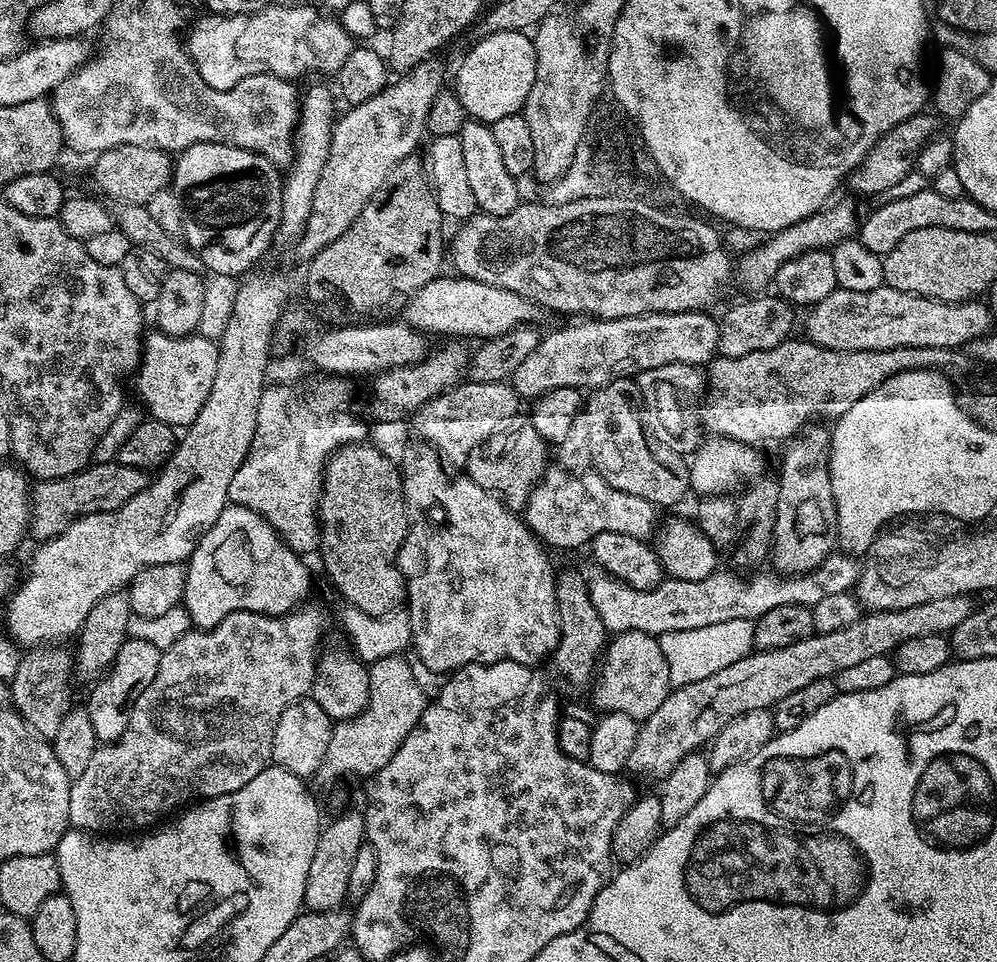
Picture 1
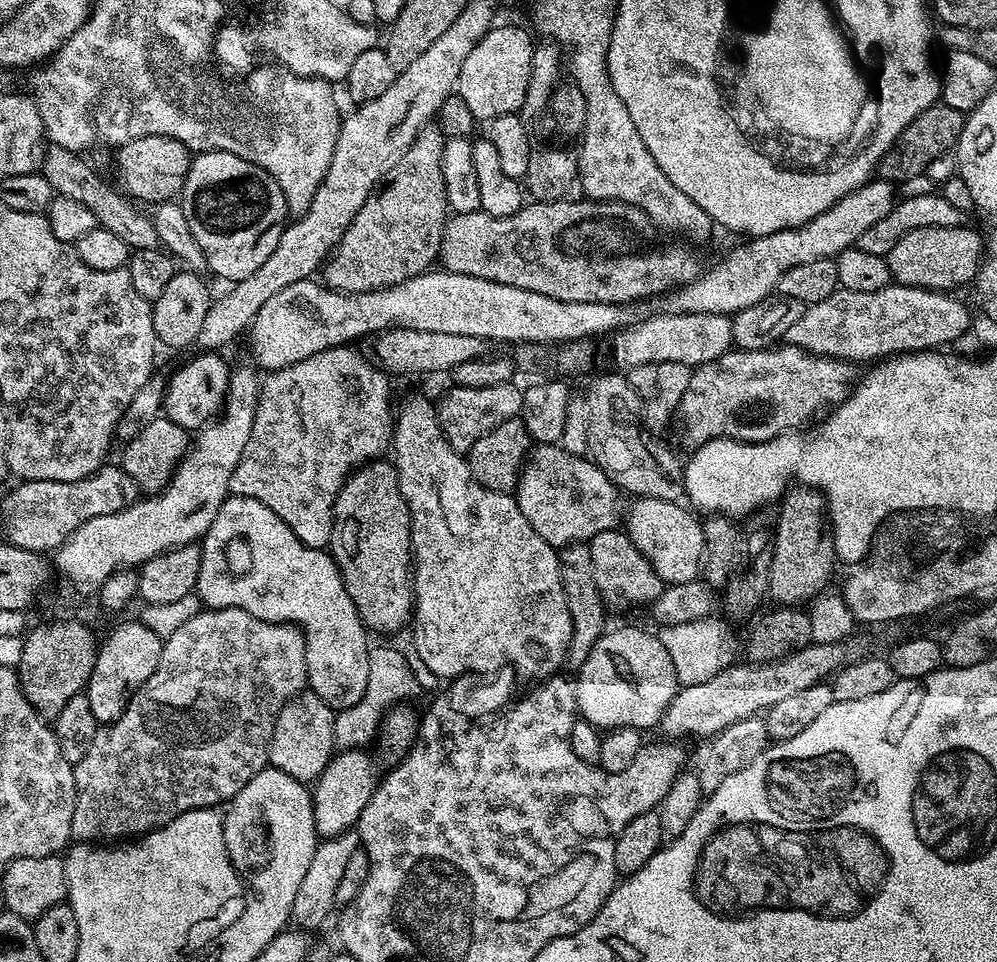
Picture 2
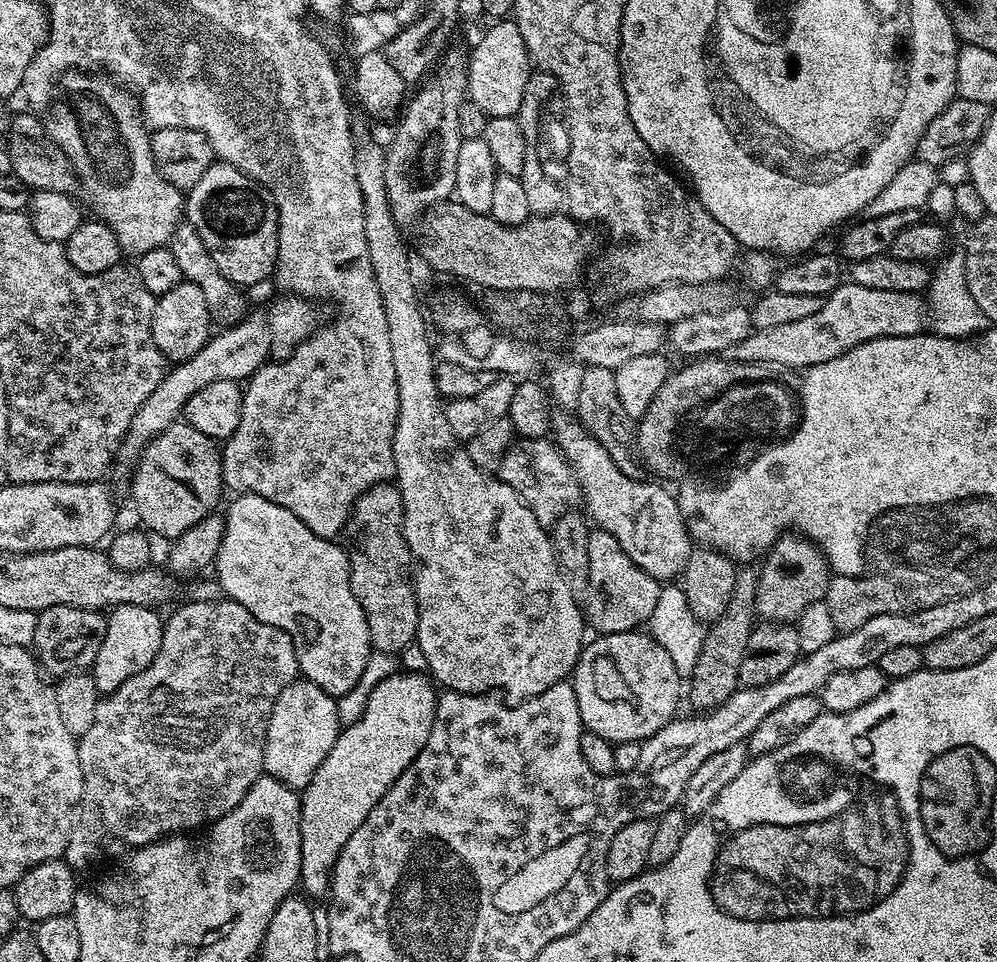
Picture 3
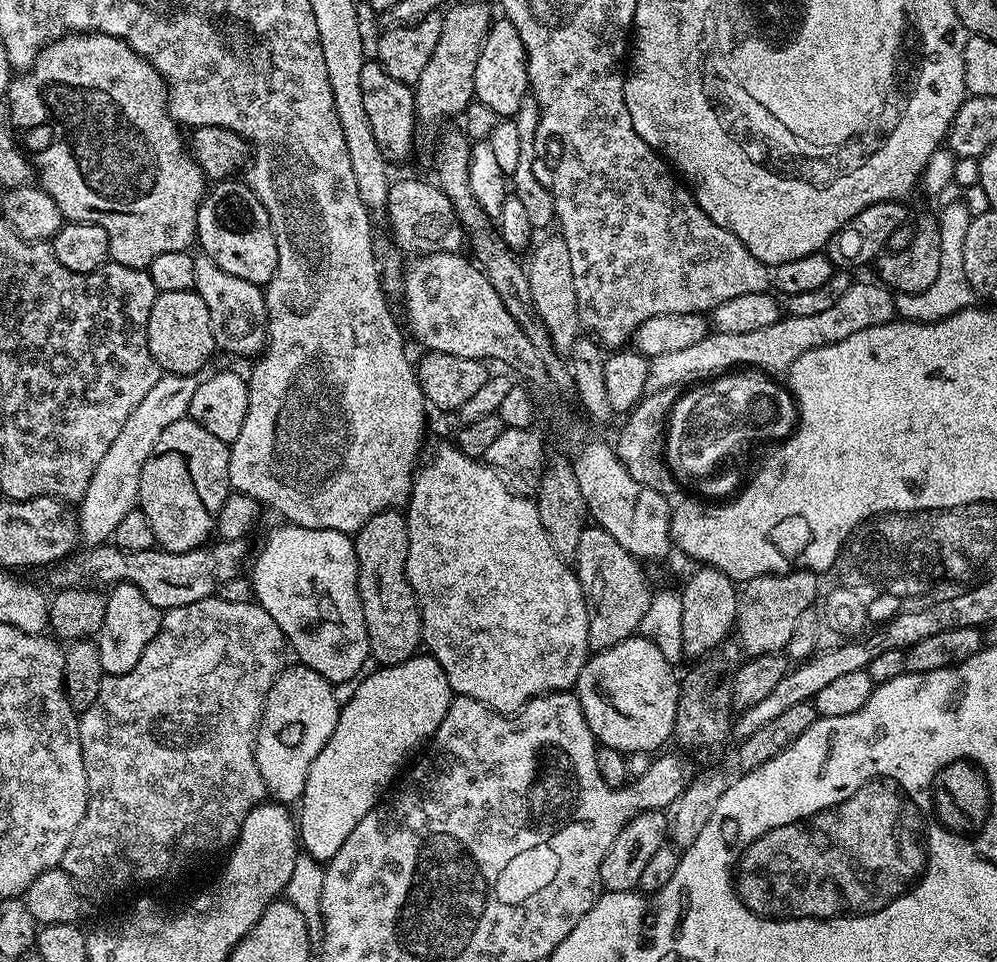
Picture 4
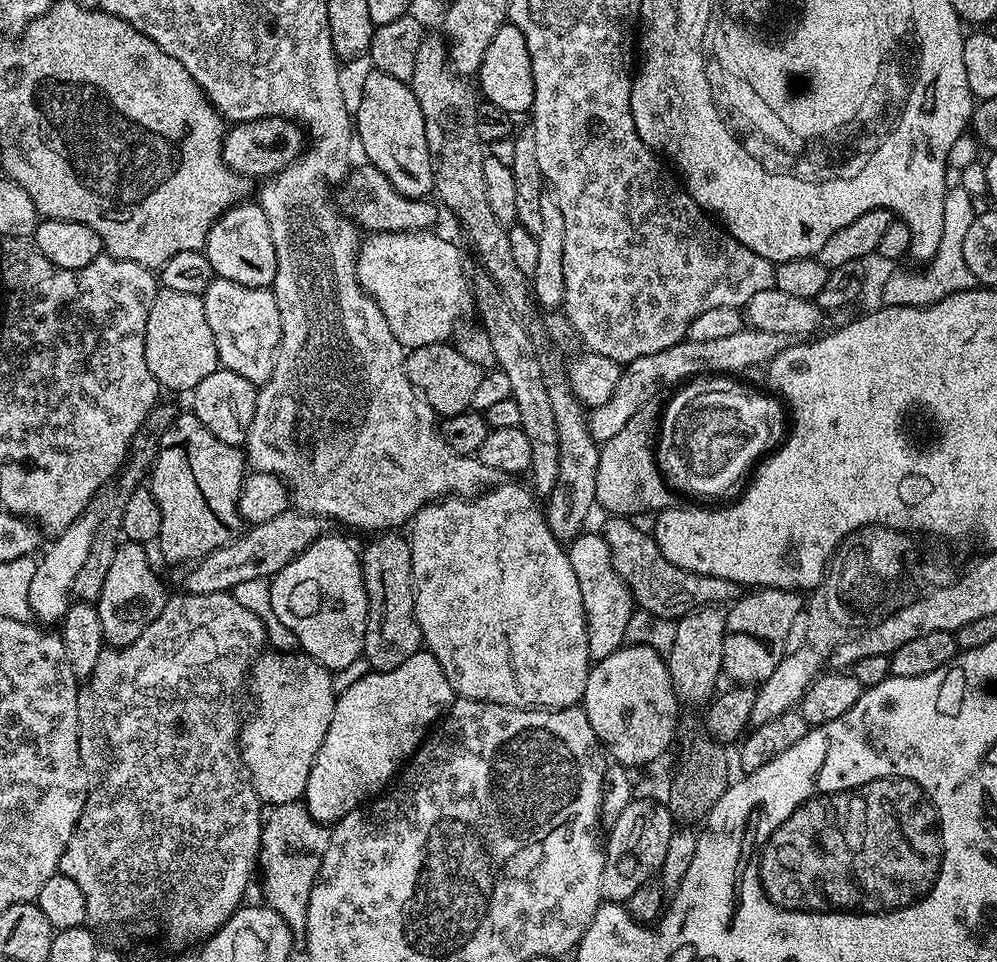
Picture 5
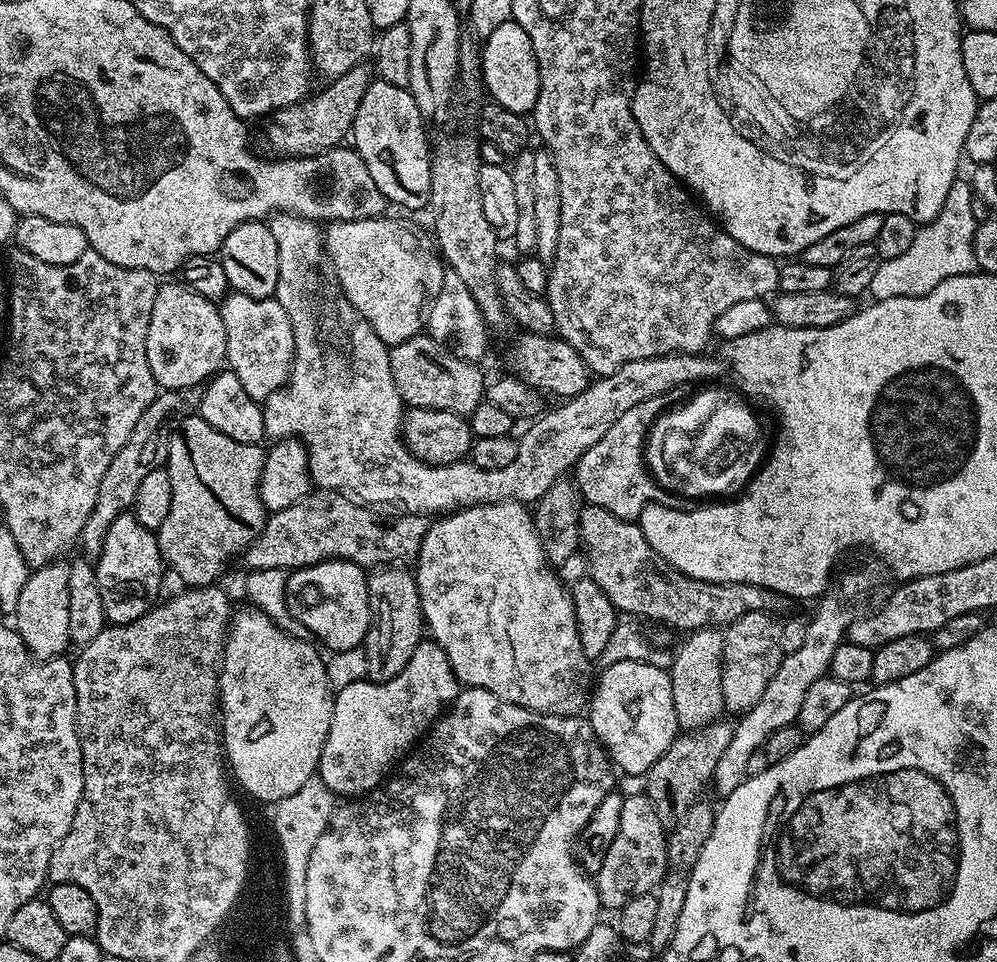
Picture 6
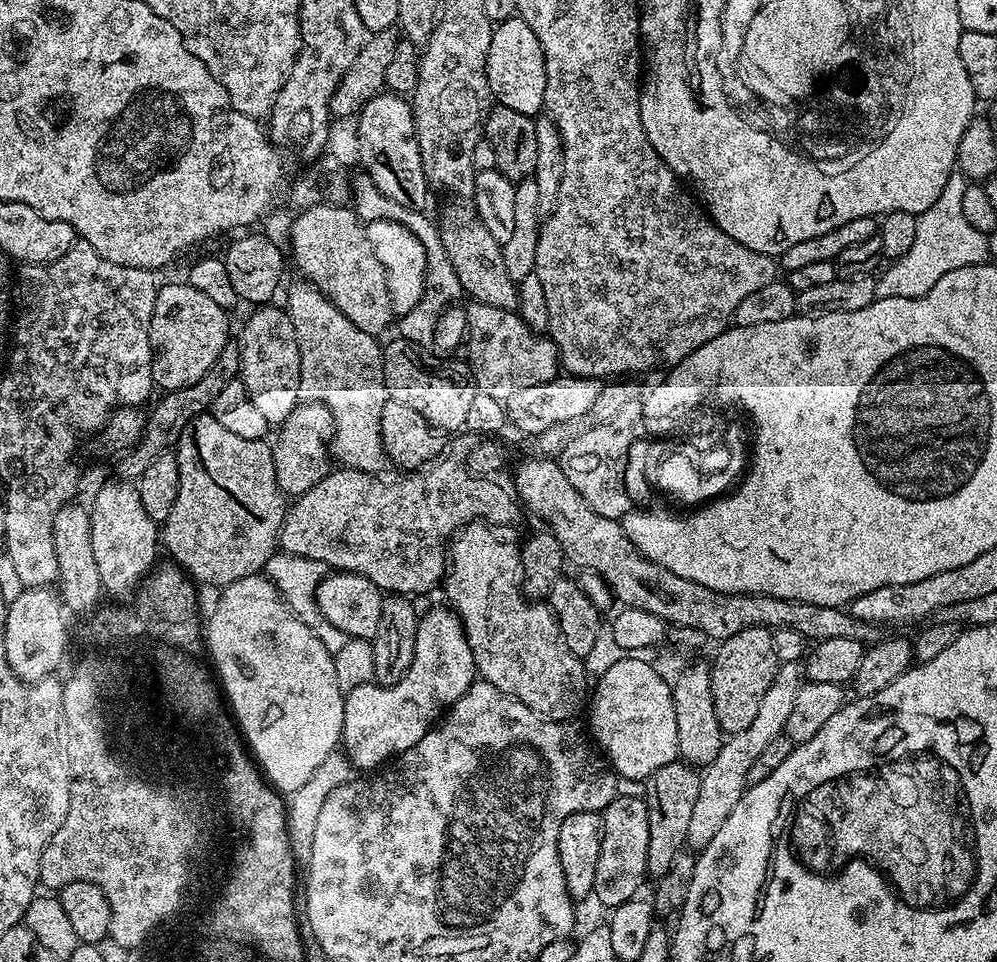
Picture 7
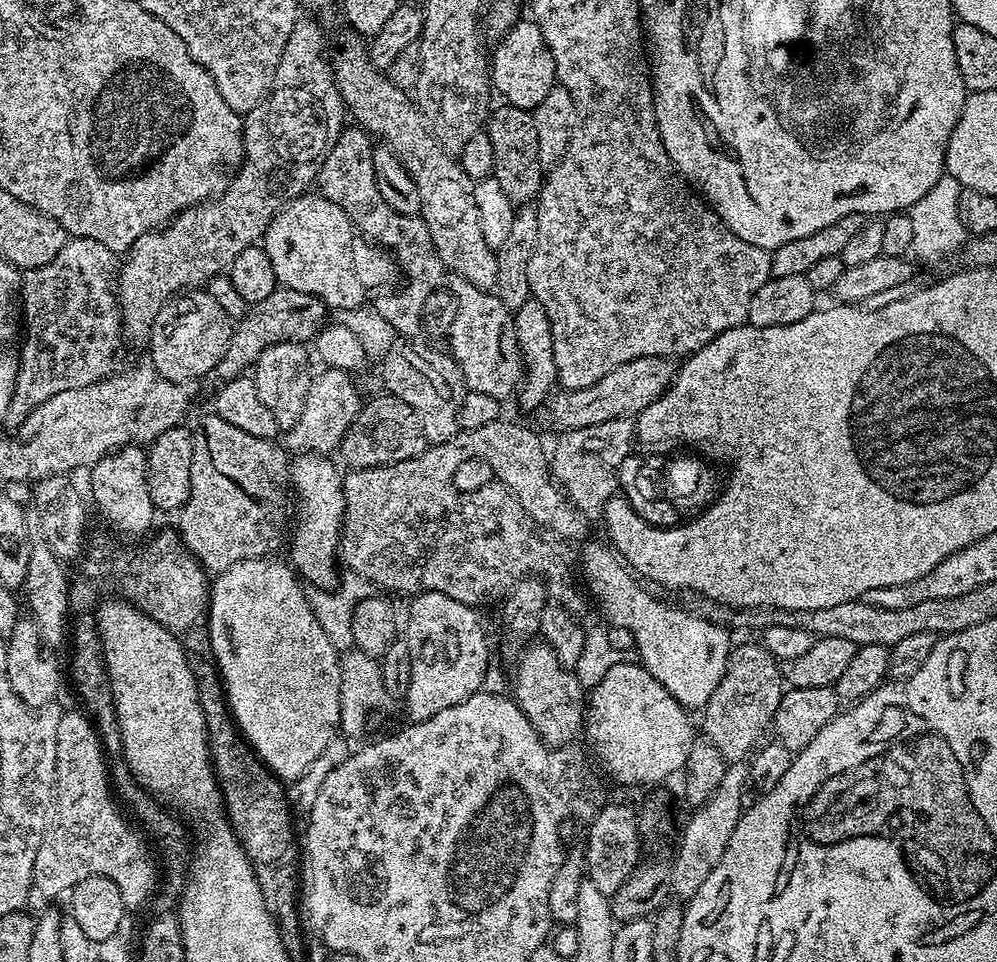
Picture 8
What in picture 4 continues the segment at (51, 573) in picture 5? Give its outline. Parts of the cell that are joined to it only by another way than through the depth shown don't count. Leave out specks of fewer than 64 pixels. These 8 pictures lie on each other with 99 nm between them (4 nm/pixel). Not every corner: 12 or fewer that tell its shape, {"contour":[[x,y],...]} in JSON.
{"contour":[[161,374],[78,502],[85,545],[137,507],[162,430],[187,417],[196,374]]}

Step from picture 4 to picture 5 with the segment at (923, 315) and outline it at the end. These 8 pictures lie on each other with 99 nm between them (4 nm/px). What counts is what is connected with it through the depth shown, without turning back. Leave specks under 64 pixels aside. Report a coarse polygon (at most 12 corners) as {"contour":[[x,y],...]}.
{"contour":[[949,187],[942,242],[921,272],[884,280],[879,303],[925,308],[977,287],[962,246],[972,195]]}

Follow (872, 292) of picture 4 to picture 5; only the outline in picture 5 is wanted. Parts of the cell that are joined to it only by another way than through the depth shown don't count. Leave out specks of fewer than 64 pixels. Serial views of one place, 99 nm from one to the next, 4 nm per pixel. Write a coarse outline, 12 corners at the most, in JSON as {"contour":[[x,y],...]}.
{"contour":[[745,326],[685,338],[621,371],[610,402],[588,412],[597,442],[650,398],[689,378],[766,366],[785,337]]}

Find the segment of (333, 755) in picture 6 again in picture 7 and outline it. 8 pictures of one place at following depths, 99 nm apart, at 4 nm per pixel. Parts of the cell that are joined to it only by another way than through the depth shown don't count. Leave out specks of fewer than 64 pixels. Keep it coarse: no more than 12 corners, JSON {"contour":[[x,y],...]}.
{"contour":[[451,607],[416,625],[414,662],[389,688],[350,689],[353,769],[401,756],[477,679]]}

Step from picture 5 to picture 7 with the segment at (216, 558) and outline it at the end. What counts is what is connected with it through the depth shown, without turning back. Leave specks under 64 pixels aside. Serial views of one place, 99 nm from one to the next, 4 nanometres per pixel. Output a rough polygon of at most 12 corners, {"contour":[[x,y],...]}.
{"contour":[[464,430],[397,480],[333,467],[287,505],[279,551],[417,598],[449,540],[518,518]]}

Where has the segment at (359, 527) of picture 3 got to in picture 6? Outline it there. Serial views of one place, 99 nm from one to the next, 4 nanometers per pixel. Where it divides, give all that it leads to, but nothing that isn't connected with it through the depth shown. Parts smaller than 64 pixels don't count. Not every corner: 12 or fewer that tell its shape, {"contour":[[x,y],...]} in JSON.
{"contour":[[381,566],[367,577],[367,679],[406,670],[426,625],[416,577]]}

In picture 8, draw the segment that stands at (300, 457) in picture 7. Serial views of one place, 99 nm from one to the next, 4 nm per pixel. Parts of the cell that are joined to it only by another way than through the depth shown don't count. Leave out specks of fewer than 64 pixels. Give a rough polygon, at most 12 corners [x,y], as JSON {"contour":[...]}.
{"contour":[[325,367],[282,436],[292,454],[332,454],[361,410],[353,373]]}

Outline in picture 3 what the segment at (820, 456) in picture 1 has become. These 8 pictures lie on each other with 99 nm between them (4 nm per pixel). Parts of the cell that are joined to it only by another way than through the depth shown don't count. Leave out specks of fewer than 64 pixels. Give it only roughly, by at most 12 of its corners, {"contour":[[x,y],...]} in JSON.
{"contour":[[785,534],[759,569],[754,612],[795,622],[825,599],[817,544]]}

